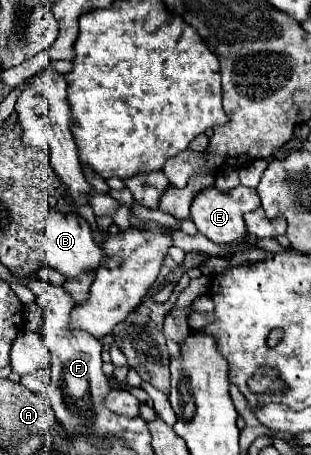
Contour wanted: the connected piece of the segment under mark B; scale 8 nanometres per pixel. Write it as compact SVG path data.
M53 208L47 210L45 220L47 220L47 228L45 228L45 238L43 238L41 246L47 254L47 264L51 268L59 270L65 278L77 278L79 274L87 274L87 272L97 270L97 266L101 264L105 254L103 254L103 248L95 244L93 232L91 232L91 226L87 224L87 220L83 220L75 212L61 214Z

